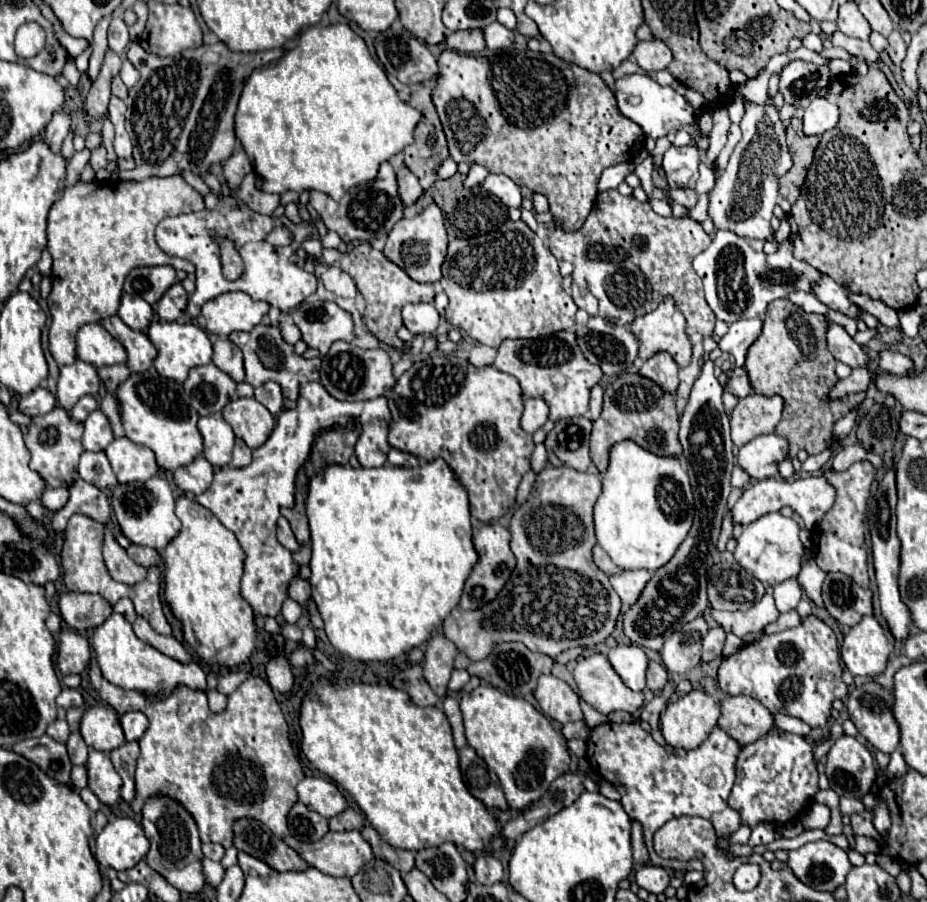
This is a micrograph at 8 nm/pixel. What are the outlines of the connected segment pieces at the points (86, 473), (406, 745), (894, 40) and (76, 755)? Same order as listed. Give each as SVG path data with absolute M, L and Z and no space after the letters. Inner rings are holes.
M84 452L78 464L78 474L82 480L98 486L100 490L110 490L118 484L116 474L104 452Z
M320 680L312 686L306 702L302 704L300 726L304 756L314 768L332 778L354 798L372 828L390 846L410 852L440 846L444 842L452 842L470 852L504 848L502 822L494 818L462 782L450 722L436 706L420 708L412 702L412 698L408 698L408 694L388 684L352 684L338 688Z
M892 32L890 36L888 36L888 42L890 42L890 46L888 46L888 54L890 54L890 60L898 66L902 60L904 60L904 54L906 54L906 44L904 44L904 40L902 40L902 36L900 36L900 32Z
M72 732L68 742L66 742L66 746L68 746L68 754L70 754L72 764L86 764L88 746L86 746L86 742L84 742L80 732Z

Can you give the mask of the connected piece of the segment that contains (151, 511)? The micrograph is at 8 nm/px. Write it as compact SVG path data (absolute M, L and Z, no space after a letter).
M152 476L146 482L118 484L112 490L110 502L122 534L136 546L150 546L156 550L164 550L164 546L168 546L168 542L180 530L180 520L174 514L174 492L162 476Z

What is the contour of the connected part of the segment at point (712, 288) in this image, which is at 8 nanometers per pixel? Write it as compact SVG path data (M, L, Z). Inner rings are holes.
M718 230L712 244L694 258L694 270L704 282L706 302L718 320L732 324L740 318L756 318L764 314L774 298L784 298L792 288L810 292L812 284L820 280L822 272L792 256L792 242L786 240L774 254L756 252L746 238L730 230Z

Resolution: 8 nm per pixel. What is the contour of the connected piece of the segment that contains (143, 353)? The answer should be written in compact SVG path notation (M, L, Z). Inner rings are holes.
M110 316L110 318L102 320L102 324L124 346L124 350L128 354L126 364L130 370L140 374L152 366L152 362L156 358L156 348L150 342L150 338L146 336L146 332L128 330L128 326L124 326L120 316Z

